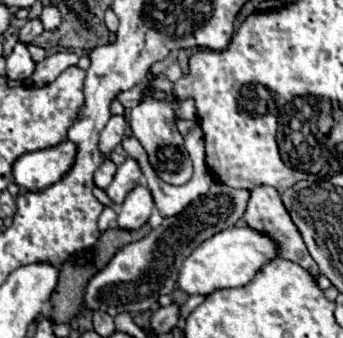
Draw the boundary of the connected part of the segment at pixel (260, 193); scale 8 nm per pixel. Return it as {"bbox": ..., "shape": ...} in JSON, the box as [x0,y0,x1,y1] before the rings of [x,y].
{"bbox":[245,186,319,276],"shape":[[[257,186],[257,188],[251,188],[249,192],[251,192],[251,196],[249,196],[247,212],[245,212],[247,224],[253,230],[259,230],[259,232],[271,236],[279,244],[279,248],[281,248],[281,258],[287,258],[291,262],[297,262],[305,270],[309,270],[313,276],[317,276],[319,274],[319,266],[315,264],[315,260],[311,260],[311,256],[307,252],[307,246],[303,244],[303,238],[299,236],[299,230],[295,228],[291,216],[287,216],[287,210],[283,208],[283,202],[281,202],[279,192],[275,188],[271,188],[271,186]]]}

